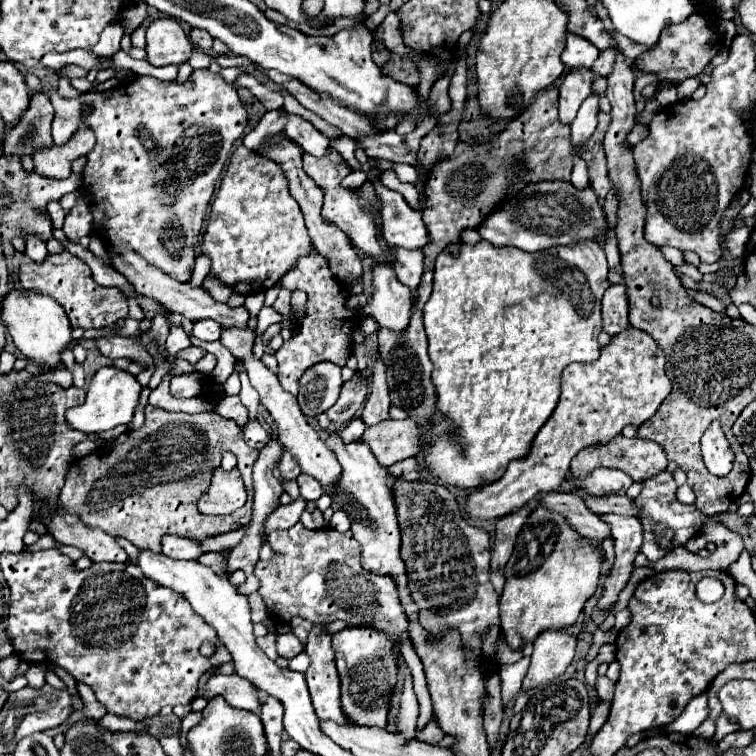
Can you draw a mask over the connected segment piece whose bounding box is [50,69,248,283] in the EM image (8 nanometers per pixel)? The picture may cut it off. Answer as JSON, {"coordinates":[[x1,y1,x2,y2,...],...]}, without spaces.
{"coordinates":[[208,69,194,71,186,83,158,81,154,77,136,77,124,81,110,93,84,93,78,99,66,99,58,93,50,95,56,109,52,123,54,143,67,142,82,123,82,113,90,107,86,127,96,135,94,149,86,155,88,163,82,173,82,191,94,217,96,233,112,249,132,247,148,263,160,267,178,281,190,281,196,261,198,235,210,205,216,181,232,153,234,143,242,137,248,125,248,113,236,93,236,83,230,85,220,73]]}

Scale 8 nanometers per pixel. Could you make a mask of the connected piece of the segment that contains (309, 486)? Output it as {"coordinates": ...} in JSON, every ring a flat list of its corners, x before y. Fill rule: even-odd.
{"coordinates":[[300,475,298,485,300,485,300,497,306,499,306,501,318,501,324,495,322,485,308,475]]}

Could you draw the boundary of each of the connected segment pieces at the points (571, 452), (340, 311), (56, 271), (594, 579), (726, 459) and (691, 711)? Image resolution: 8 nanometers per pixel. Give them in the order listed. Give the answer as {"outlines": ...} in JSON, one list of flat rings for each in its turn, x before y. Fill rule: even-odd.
{"outlines":[[[640,329,618,333,592,363,570,363,562,371,562,393,552,417,538,431,526,459,512,461,500,481,476,489,466,499,470,519,494,521,528,505,538,493,558,491,570,475,570,461,592,443,608,443,626,425,648,421,672,391,666,377,666,355,658,343]],[[314,247,310,249,308,255,300,257,292,265,292,271,288,271,288,275,284,275,280,285,290,291,300,289,308,295,304,317,296,323,294,335,288,341,284,341,284,345,274,355,278,361,280,385,288,393,298,395,300,375,304,375,304,371,308,371,308,367,322,363,322,361,330,361,338,367,346,365,346,361,352,357,352,331,354,331,354,327,360,327,362,311,360,309,354,311,354,309,346,307,348,297,342,295,342,287,336,277,330,273,328,261,324,257,320,257,314,251]],[[68,251,62,253,50,253,42,263,32,261,30,257,22,257,20,261,20,285,24,289,32,289,32,291,42,291,50,297,54,297,66,311,72,327,82,327,82,329,108,329,108,327,116,327,116,321,120,317,126,317,126,323,122,329,116,331,116,335,120,337,134,337,138,339,142,335,140,331,140,321,130,319,128,315,128,301,124,297,124,293,118,287,102,287,92,279,92,271,90,267,80,261,78,257,74,257]],[[538,503,536,509,532,509,530,519,524,523,514,553,506,565,506,587,500,597,500,627,508,645,512,649,520,649,522,641,534,641,542,631,574,625,580,611,584,609,584,603,594,595,598,587,602,561,604,555,594,543,580,537,580,533,576,533,560,513,548,511]],[[712,421,702,435,702,457,708,471,716,477,726,477,734,463,734,451,722,431,720,421]],[[696,695,686,709,680,713,680,717,676,717,670,725,668,731,672,733,694,733,696,727,700,727,700,723,704,723,704,719,708,719,708,695]]]}

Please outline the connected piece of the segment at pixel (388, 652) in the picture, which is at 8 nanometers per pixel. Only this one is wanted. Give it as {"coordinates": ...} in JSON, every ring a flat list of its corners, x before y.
{"coordinates":[[348,627,334,633,332,649,336,653,336,667,342,685,342,707,348,721,356,725,386,729,390,695,398,681,398,667,394,659,392,641,382,631,372,631,372,627]]}

